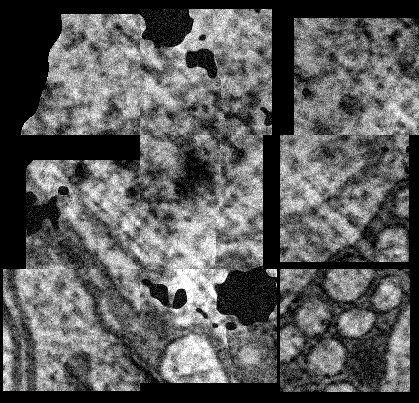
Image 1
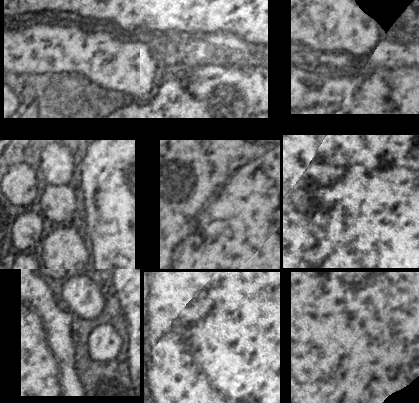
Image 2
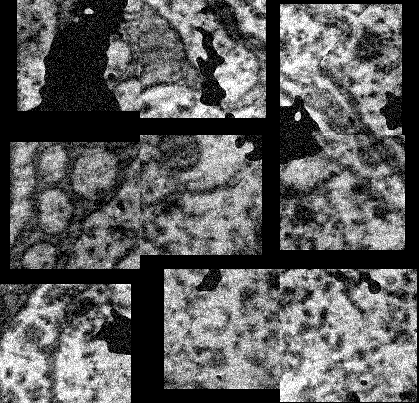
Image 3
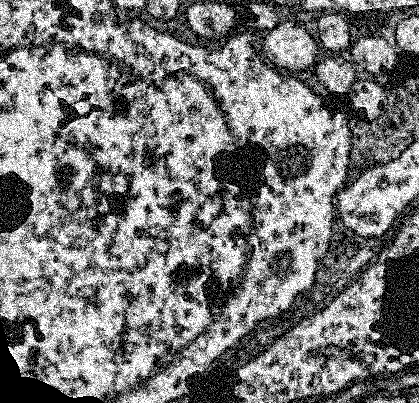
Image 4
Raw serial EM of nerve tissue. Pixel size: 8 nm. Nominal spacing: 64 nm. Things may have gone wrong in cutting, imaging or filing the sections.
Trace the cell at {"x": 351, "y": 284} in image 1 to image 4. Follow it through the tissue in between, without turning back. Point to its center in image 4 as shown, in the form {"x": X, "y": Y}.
{"x": 289, "y": 47}

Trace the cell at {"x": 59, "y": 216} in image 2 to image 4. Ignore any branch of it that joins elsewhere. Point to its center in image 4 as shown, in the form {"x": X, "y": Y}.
{"x": 335, "y": 73}

